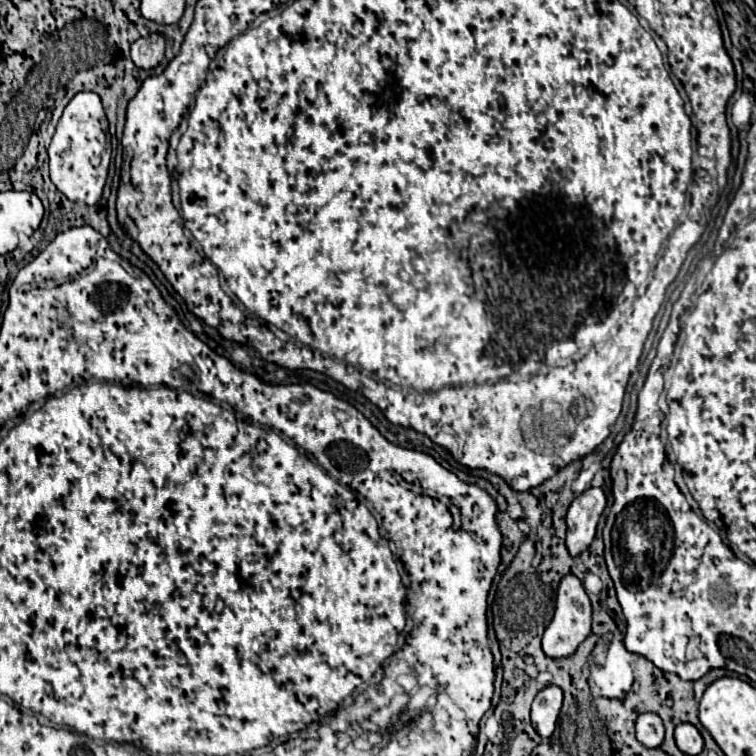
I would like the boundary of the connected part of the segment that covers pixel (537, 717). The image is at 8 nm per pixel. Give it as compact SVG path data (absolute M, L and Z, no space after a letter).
M556 685L544 687L534 697L532 725L542 739L548 739L554 733L556 721L558 721L558 715L560 715L560 707L562 707L562 689L556 687Z

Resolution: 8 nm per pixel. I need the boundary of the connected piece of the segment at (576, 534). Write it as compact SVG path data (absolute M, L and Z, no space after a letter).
M590 487L578 495L568 507L566 515L566 545L572 557L586 551L594 539L598 519L606 507L606 495L600 487Z

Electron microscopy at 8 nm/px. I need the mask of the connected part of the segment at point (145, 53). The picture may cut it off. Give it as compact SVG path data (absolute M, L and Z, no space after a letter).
M150 33L148 37L140 37L138 41L130 45L130 53L132 53L132 61L136 63L136 67L154 69L164 59L164 37L160 33Z

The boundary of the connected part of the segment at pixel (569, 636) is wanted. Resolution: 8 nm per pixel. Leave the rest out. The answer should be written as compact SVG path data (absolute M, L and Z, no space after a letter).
M568 573L560 579L558 591L556 591L556 609L554 609L554 617L550 621L550 625L544 631L542 637L542 649L548 657L560 659L560 657L568 657L572 655L578 645L590 635L590 623L592 623L592 607L590 607L590 599L582 587L582 581Z

